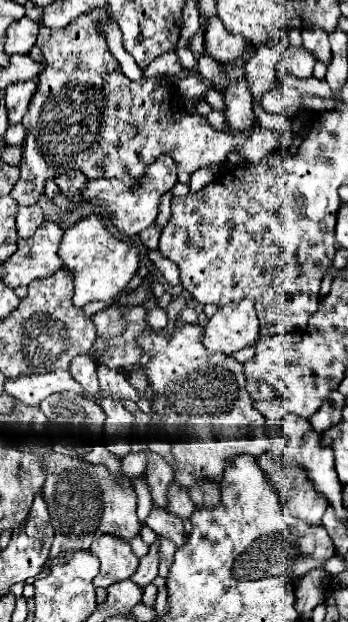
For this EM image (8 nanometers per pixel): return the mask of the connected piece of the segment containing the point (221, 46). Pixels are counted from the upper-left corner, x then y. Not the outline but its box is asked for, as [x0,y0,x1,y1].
[206,16,250,64]

